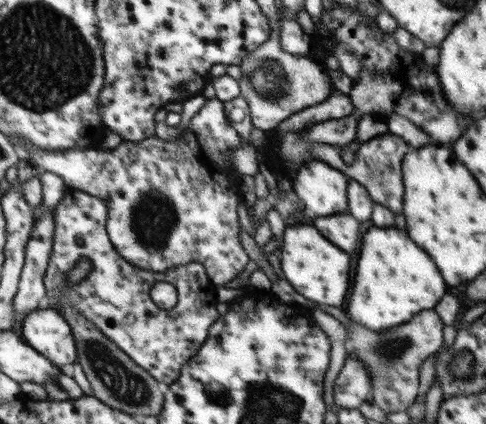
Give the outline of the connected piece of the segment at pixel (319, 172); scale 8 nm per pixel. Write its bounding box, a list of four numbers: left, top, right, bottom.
[291,158,348,216]

